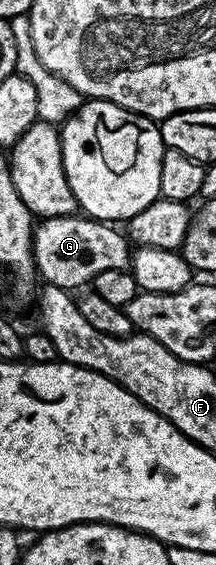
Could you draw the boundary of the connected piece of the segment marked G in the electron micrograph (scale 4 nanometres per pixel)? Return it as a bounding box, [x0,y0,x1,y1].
[33,214,132,292]

